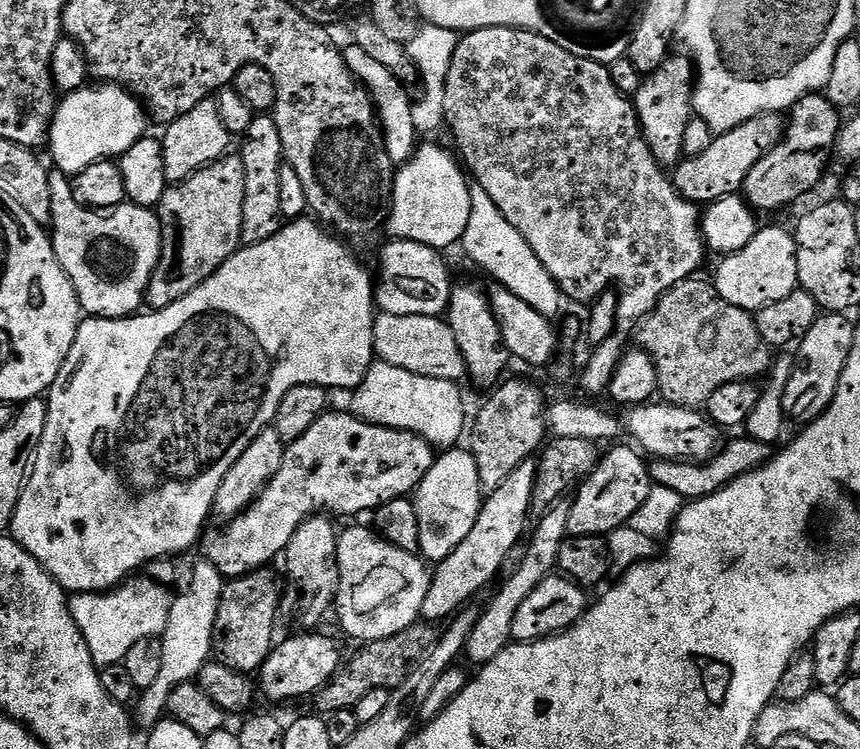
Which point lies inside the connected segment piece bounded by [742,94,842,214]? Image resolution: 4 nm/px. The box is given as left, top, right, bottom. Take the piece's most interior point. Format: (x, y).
(797, 164)

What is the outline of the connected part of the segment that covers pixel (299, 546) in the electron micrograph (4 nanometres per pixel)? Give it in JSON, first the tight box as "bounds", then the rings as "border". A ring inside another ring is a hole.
{"bounds":[281,514,340,630],"border":[[[313,514],[305,520],[302,526],[298,526],[298,530],[294,530],[294,538],[290,538],[290,542],[288,543],[288,549],[282,553],[283,559],[286,559],[286,578],[288,580],[288,584],[285,583],[282,595],[281,595],[281,609],[284,614],[287,614],[289,620],[296,626],[300,627],[297,629],[300,630],[312,630],[312,628],[318,625],[322,618],[325,616],[326,612],[330,612],[331,608],[335,605],[337,590],[340,586],[340,568],[337,563],[337,553],[338,553],[338,528],[335,528],[334,525],[331,524],[333,521],[329,519],[327,515],[324,514]]]}

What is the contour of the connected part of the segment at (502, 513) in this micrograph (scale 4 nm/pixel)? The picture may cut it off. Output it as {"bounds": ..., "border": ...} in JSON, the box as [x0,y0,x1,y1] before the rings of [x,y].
{"bounds":[420,459,536,621],"border":[[[535,459],[522,462],[518,470],[514,470],[514,474],[510,474],[510,478],[502,482],[502,486],[487,493],[480,506],[478,522],[474,522],[474,530],[466,534],[466,539],[462,541],[462,546],[458,546],[458,550],[454,550],[445,560],[435,565],[436,572],[434,568],[428,581],[426,602],[422,602],[420,611],[425,621],[447,621],[457,615],[471,601],[468,600],[471,596],[478,595],[499,574],[504,559],[515,550],[520,535],[522,540],[529,527],[536,466]]]}

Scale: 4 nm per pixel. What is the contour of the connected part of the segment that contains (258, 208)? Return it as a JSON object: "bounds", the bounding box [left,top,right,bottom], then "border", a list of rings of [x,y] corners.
{"bounds":[238,114,286,245],"border":[[[272,114],[253,115],[249,128],[242,135],[242,141],[244,145],[238,148],[238,155],[244,163],[246,194],[242,206],[240,239],[245,245],[250,245],[266,242],[266,238],[278,234],[282,227],[282,217],[278,206],[278,174],[286,161],[277,117]]]}

